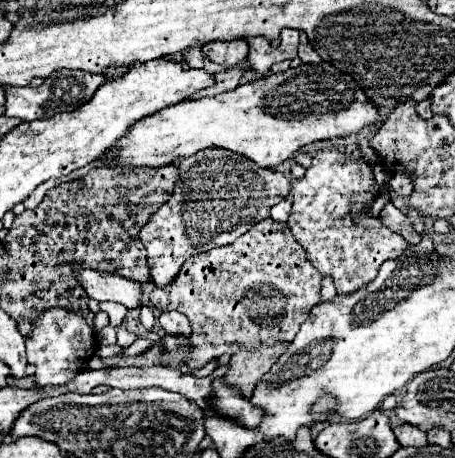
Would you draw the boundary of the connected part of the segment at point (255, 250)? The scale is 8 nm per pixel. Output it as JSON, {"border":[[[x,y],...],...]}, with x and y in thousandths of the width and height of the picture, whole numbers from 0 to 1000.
{"border":[[[582,478],[556,491],[516,531],[464,544],[459,552],[429,557],[407,570],[380,618],[341,627],[332,635],[332,662],[349,675],[389,675],[402,683],[424,718],[420,753],[429,766],[407,784],[420,806],[446,801],[459,784],[486,779],[490,771],[516,771],[525,758],[600,753],[609,745],[644,745],[666,701],[679,692],[688,666],[705,657],[705,600],[670,566],[670,544],[644,522],[626,487]]]}

